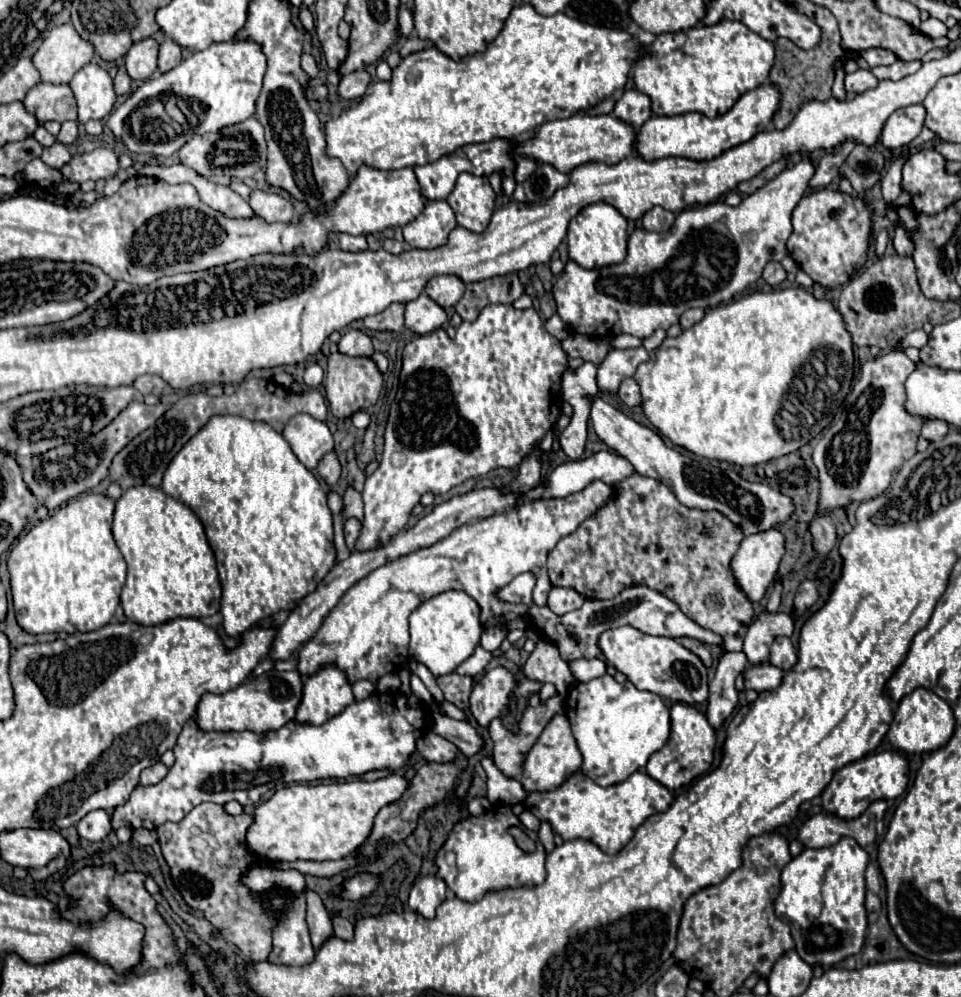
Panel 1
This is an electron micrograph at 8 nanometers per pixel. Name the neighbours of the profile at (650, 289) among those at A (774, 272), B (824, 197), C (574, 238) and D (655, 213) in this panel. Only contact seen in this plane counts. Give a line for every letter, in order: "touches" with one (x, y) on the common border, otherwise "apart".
A: touches (766, 264)
B: touches (791, 223)
C: touches (603, 265)
D: touches (659, 231)

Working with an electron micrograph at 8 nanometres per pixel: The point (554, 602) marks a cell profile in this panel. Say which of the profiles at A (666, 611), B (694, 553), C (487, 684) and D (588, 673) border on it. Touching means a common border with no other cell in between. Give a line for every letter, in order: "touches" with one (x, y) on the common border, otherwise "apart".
A: touches (566, 612)
B: touches (572, 589)
C: apart
D: apart

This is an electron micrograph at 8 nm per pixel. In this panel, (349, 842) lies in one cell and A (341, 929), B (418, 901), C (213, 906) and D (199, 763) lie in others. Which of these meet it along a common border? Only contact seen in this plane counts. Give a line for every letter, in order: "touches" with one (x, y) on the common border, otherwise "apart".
A: apart
B: apart
C: touches (245, 842)
D: touches (293, 782)

